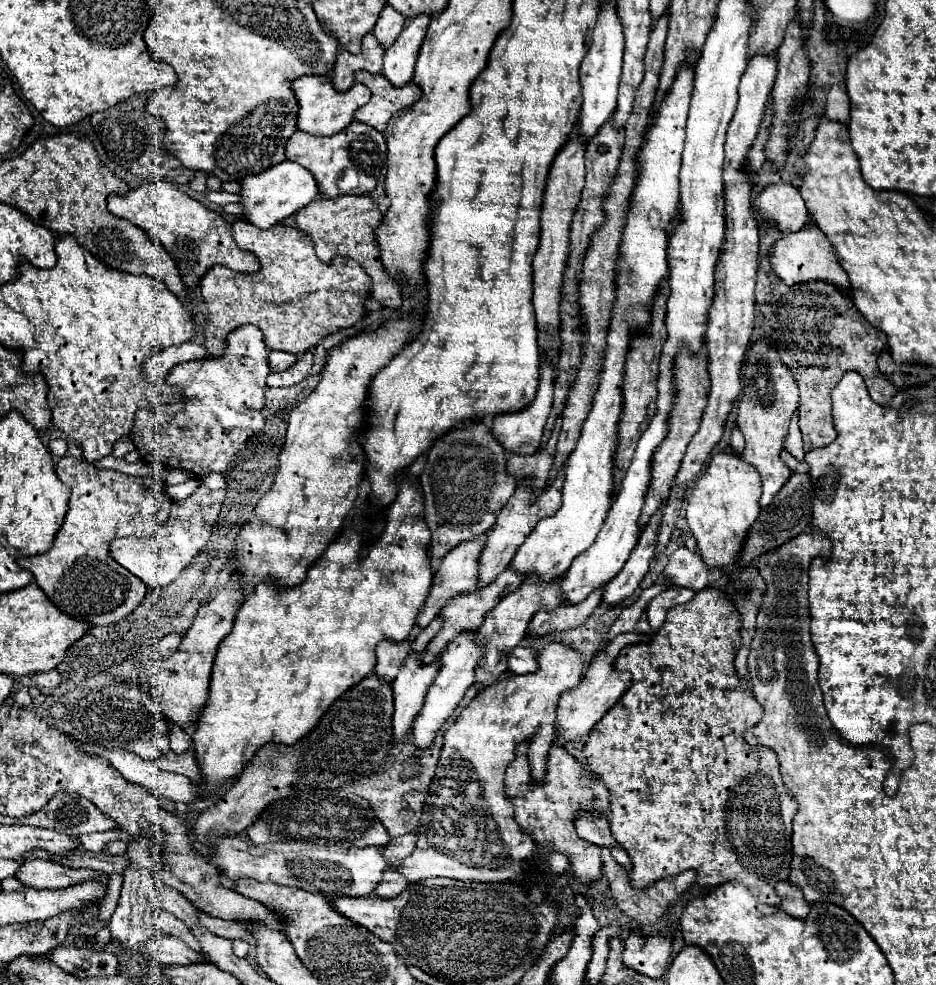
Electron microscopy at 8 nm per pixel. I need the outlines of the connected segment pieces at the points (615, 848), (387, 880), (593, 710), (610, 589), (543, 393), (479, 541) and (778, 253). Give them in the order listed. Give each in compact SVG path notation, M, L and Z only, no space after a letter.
M580 809L576 813L574 827L582 839L586 839L594 845L600 845L600 847L608 847L612 857L630 871L630 857L628 857L626 849L622 849L622 845L618 845L614 841L610 825L608 825L608 817L604 813L592 813L592 811Z
M388 869L388 873L384 873L380 887L376 887L376 895L380 897L396 897L402 893L402 889L406 889L406 879L400 877L398 873L394 873L394 869Z
M624 633L624 635L618 635L614 641L610 641L604 651L600 651L594 661L590 663L590 669L582 675L582 681L578 687L566 691L562 697L560 697L560 703L558 703L558 717L556 717L556 731L558 735L562 735L566 741L576 741L578 737L586 737L592 727L606 715L606 711L620 699L620 695L624 693L624 689L628 689L628 683L630 683L630 673L620 673L614 669L614 659L618 655L618 651L624 647L624 645L630 645L630 643L638 643L638 641L648 641L646 635L640 635L640 633Z
M666 503L650 517L648 525L644 527L644 531L642 531L636 547L632 549L630 559L622 567L622 571L608 585L604 585L604 603L606 605L622 603L628 595L632 595L636 591L636 587L648 573L650 563L656 557L658 529L660 529L660 521L664 515L664 507L666 507Z
M542 353L542 365L540 365L540 383L536 389L536 397L534 401L530 401L524 409L514 411L514 413L498 413L492 421L492 433L496 433L496 437L500 437L500 441L504 441L504 445L508 445L508 451L518 451L518 453L534 453L540 445L542 433L544 433L544 425L546 419L550 415L552 409L552 383L554 383L554 375L556 369L552 365L552 359Z
M480 533L480 537L474 537L470 541L462 541L460 545L456 545L450 553L446 553L442 559L440 559L440 565L438 565L438 571L434 575L434 583L432 583L432 591L430 591L430 597L426 599L424 603L424 609L420 611L418 615L418 621L416 625L418 627L424 627L428 625L438 613L440 609L444 607L444 603L454 597L456 593L466 593L466 591L474 591L478 589L478 567L480 567L480 551L484 549L488 541L488 533Z
M808 223L800 231L784 235L782 239L778 239L774 243L772 253L770 253L770 263L772 263L774 273L786 285L794 285L794 283L800 283L800 281L812 281L812 279L832 281L834 285L840 285L844 291L848 291L848 285L850 285L848 275L844 273L842 265L836 259L834 245L830 243L830 239L824 233L820 233L820 229L814 223Z

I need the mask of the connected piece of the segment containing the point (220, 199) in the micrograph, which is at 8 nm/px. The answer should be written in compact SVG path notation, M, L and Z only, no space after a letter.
M206 191L208 199L220 207L224 205L230 205L230 203L242 203L242 197L238 193L226 193L226 191Z

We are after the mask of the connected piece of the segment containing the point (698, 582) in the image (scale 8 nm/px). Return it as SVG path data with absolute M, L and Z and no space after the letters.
M680 547L670 557L666 577L672 587L678 585L692 591L700 591L710 585L710 567L704 563L698 549L692 551L688 547Z

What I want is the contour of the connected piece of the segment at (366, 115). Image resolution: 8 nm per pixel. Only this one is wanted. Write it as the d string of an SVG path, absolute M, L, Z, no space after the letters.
M358 71L356 81L364 83L372 91L372 99L362 105L354 119L362 121L366 125L376 127L378 131L386 131L388 119L400 111L412 105L422 97L422 91L418 85L404 85L404 87L394 87L388 83L384 75L372 75L368 71Z

